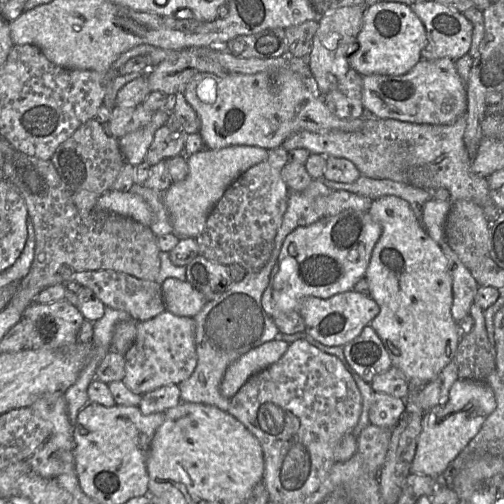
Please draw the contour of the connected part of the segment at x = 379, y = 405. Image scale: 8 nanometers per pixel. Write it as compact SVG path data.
M374 392L369 409L369 421L379 427L393 428L398 423L405 408L405 399Z

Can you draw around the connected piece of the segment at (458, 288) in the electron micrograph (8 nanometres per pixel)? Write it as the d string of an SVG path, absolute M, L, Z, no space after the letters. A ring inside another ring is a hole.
M446 241L440 242L440 248L447 258L448 271L452 278L452 316L459 323L470 314L470 307L474 303L479 284Z

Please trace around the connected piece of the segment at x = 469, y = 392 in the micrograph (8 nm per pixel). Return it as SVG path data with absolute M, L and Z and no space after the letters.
M457 379L451 386L448 400L427 411L411 465L411 473L439 479L481 429L486 418L495 410L494 391L487 382Z

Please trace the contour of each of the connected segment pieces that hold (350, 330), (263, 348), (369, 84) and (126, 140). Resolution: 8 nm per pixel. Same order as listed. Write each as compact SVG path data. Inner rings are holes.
M354 290L338 293L331 298L307 297L300 302L299 314L305 322L305 332L326 346L345 346L359 336L365 326L379 314L380 306L370 297Z
M271 340L262 345L251 349L236 361L231 363L227 368L223 380L220 385L220 392L223 396L231 399L239 389L246 383L246 381L255 374L266 369L270 365L276 363L287 351L289 344L284 340Z
M422 58L411 71L403 75L363 76L362 103L366 112L380 119L450 125L466 114L467 85L458 74L455 61L449 58Z
M168 95L165 106L154 113L151 121L146 126L118 139L120 151L125 163L137 166L145 160L148 148L154 139L155 132L165 125L174 105L175 95Z

